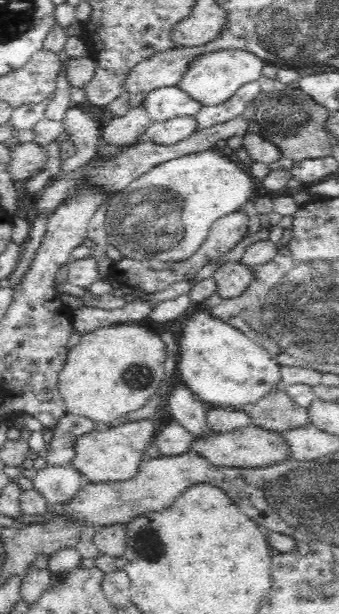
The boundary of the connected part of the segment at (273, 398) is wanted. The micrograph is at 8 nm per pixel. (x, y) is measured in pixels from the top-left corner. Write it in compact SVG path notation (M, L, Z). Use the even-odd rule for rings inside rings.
M276 387L269 391L259 402L241 407L251 419L252 426L286 432L300 426L308 426L311 421L307 408L296 404L286 390Z

